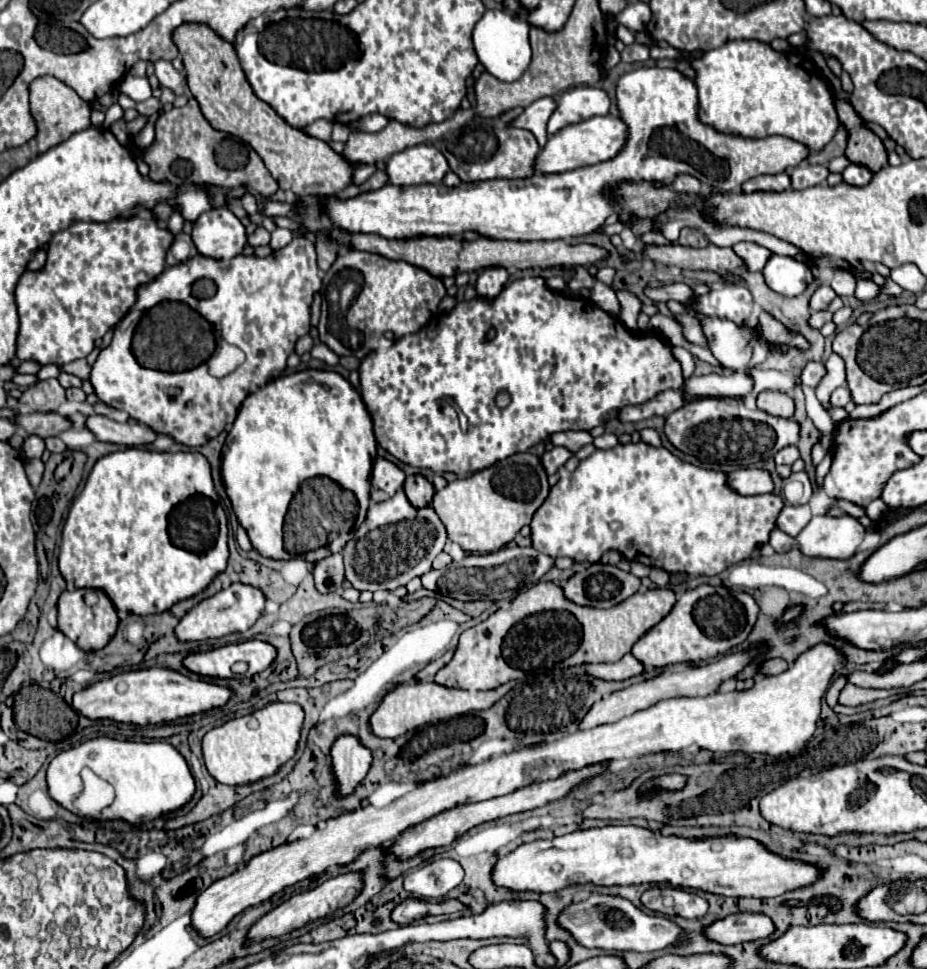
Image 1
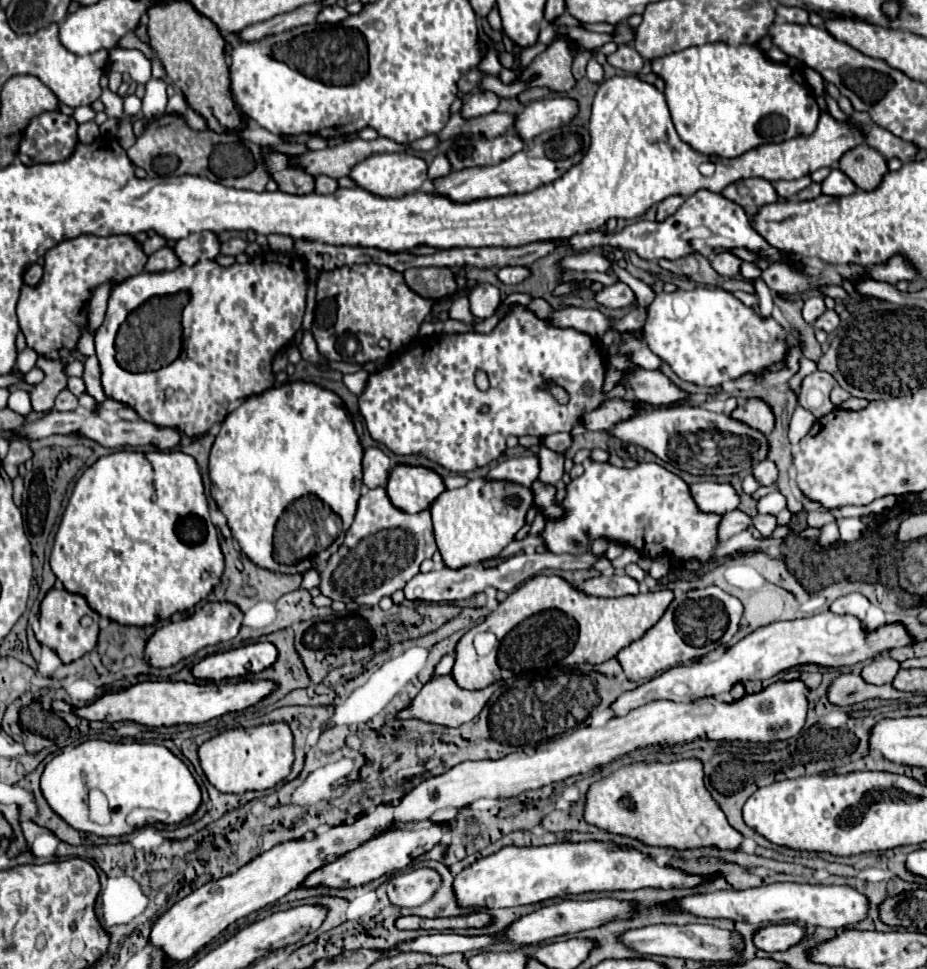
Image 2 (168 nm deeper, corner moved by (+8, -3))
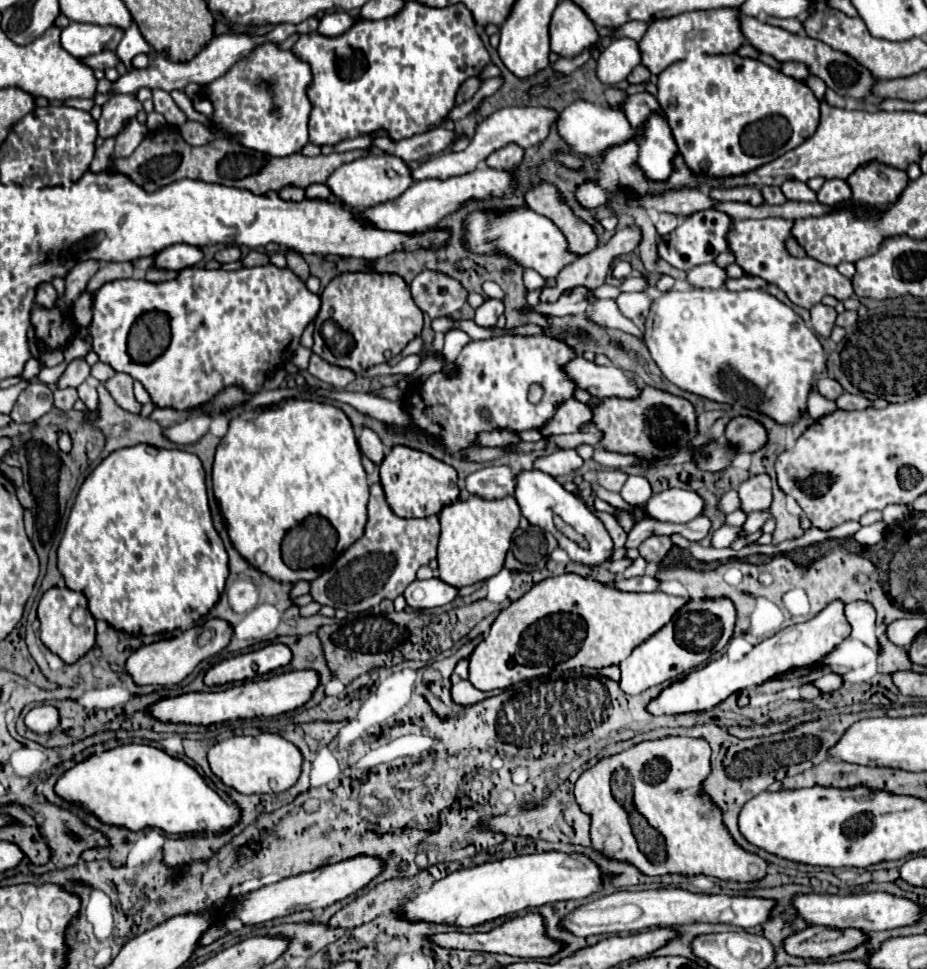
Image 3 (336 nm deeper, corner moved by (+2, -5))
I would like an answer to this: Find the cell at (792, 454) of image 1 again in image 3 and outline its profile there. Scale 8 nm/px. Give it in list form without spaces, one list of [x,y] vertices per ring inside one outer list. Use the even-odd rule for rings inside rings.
[[[766,472],[754,474],[740,484],[738,494],[742,500],[742,510],[746,514],[754,510],[766,510],[772,504],[772,480]]]

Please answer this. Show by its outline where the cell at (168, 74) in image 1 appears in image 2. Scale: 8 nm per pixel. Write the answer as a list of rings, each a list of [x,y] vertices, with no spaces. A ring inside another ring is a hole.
[[[112,48],[108,52],[110,60],[110,70],[114,72],[128,72],[132,80],[146,84],[152,74],[150,74],[150,60],[140,52],[140,50],[126,50],[126,48]]]

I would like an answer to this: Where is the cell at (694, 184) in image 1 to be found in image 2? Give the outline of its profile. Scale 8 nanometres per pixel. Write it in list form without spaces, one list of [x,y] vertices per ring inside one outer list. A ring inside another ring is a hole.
[[[668,196],[666,200],[662,200],[660,204],[658,204],[658,212],[656,212],[656,222],[662,222],[662,220],[666,220],[668,216],[672,216],[678,208],[680,208],[680,204],[684,202],[684,198],[682,196]]]

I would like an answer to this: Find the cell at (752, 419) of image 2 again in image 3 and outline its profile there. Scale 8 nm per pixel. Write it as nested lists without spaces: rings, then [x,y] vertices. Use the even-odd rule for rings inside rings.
[[[736,416],[726,426],[726,438],[740,446],[740,452],[756,452],[760,446],[768,442],[766,428],[750,418],[750,416]]]

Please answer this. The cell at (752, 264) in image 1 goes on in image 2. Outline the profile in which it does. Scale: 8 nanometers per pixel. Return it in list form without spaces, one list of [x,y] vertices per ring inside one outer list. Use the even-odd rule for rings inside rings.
[[[728,252],[714,254],[714,256],[710,258],[710,266],[712,266],[720,276],[726,276],[726,278],[738,276],[740,264],[742,264],[742,260],[736,258],[736,256],[732,256],[732,254],[728,254]]]

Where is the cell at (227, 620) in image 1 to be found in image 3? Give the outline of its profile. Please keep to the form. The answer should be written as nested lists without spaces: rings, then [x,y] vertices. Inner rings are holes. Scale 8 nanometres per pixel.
[[[210,618],[206,626],[194,626],[188,630],[182,630],[170,638],[152,642],[148,646],[138,648],[128,660],[126,660],[126,668],[128,674],[134,678],[136,684],[178,684],[182,682],[202,660],[218,654],[222,648],[228,646],[230,638],[234,634],[234,628],[230,622],[222,620],[222,618]]]

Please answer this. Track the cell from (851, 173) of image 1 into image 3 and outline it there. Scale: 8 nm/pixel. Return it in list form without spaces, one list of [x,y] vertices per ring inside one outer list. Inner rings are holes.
[[[840,178],[826,180],[824,186],[818,190],[818,202],[820,204],[834,206],[834,204],[840,204],[846,200],[852,200],[852,190],[850,190],[846,180],[840,180]]]

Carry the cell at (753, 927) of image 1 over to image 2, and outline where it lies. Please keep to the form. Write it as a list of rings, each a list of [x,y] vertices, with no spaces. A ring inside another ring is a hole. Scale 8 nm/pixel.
[[[770,924],[754,934],[754,944],[766,952],[784,952],[796,946],[806,936],[806,926],[800,924]]]

